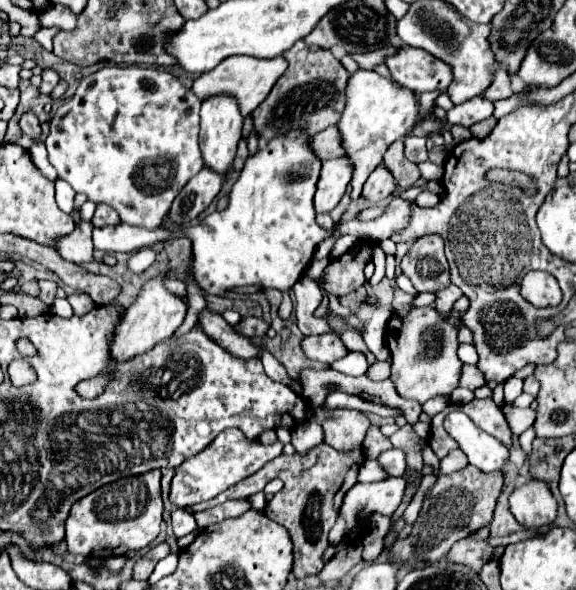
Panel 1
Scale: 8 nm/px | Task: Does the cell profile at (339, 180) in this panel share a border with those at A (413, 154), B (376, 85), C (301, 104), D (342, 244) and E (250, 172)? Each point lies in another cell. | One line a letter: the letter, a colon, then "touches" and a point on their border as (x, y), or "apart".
A: apart
B: touches (353, 167)
C: apart
D: apart
E: touches (316, 186)

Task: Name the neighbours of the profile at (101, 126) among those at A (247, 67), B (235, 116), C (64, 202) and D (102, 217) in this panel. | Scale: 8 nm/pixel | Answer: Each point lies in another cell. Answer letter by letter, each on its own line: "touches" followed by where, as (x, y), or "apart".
A: touches (196, 95)
B: touches (198, 135)
C: touches (67, 183)
D: touches (112, 207)

